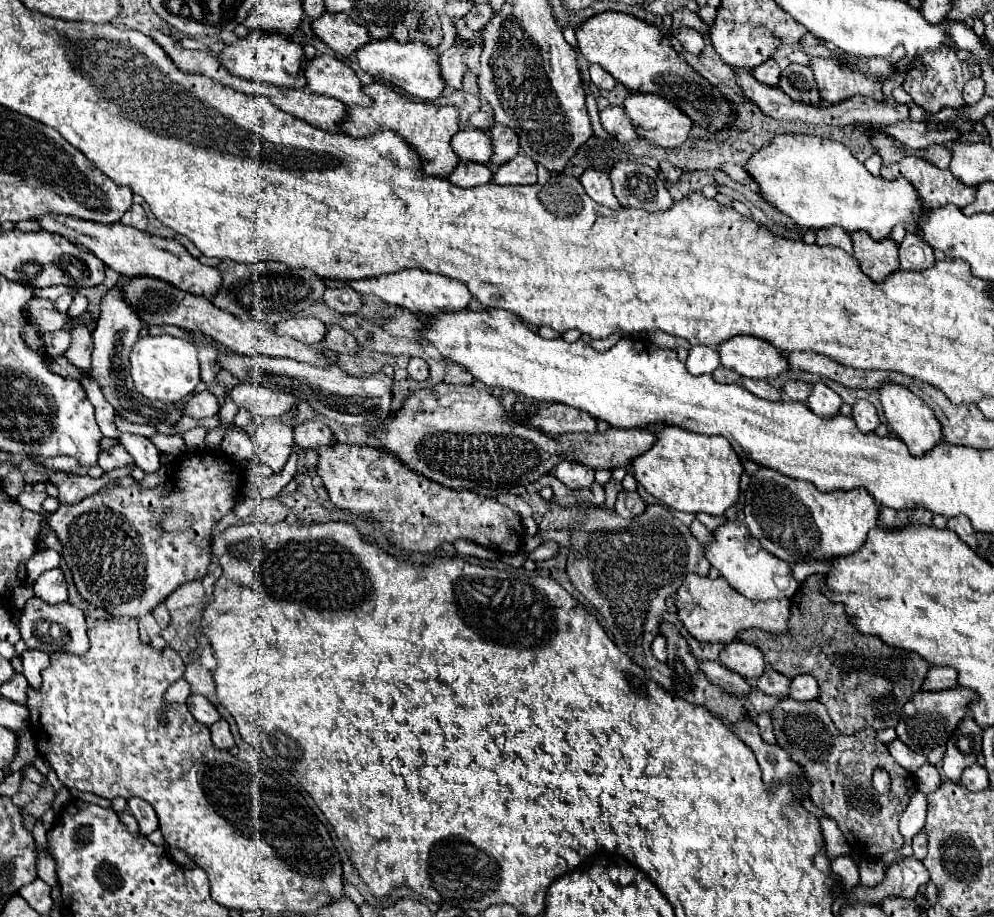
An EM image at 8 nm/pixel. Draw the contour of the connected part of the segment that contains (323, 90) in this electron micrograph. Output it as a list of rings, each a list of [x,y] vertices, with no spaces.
[[[317,55],[311,59],[305,67],[307,87],[313,93],[329,95],[339,99],[341,103],[353,107],[371,107],[375,101],[371,101],[363,93],[363,83],[357,77],[357,73],[347,65],[345,61],[339,61],[333,55]]]

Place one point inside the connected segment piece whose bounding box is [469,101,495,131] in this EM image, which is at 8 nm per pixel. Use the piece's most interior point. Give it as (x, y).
(483, 119)

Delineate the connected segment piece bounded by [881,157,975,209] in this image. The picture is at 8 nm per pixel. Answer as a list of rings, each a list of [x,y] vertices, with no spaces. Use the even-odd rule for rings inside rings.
[[[907,157],[895,165],[883,167],[881,177],[889,181],[899,177],[909,179],[915,191],[919,193],[923,209],[943,207],[947,203],[953,203],[963,209],[975,201],[973,187],[959,183],[959,179],[951,175],[951,171],[941,171],[933,163],[927,163],[919,157]]]

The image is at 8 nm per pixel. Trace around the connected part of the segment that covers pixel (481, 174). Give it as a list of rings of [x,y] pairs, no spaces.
[[[459,163],[457,169],[447,177],[451,183],[455,183],[457,187],[477,187],[477,185],[487,185],[493,179],[493,173],[487,165],[479,165],[479,163]]]

